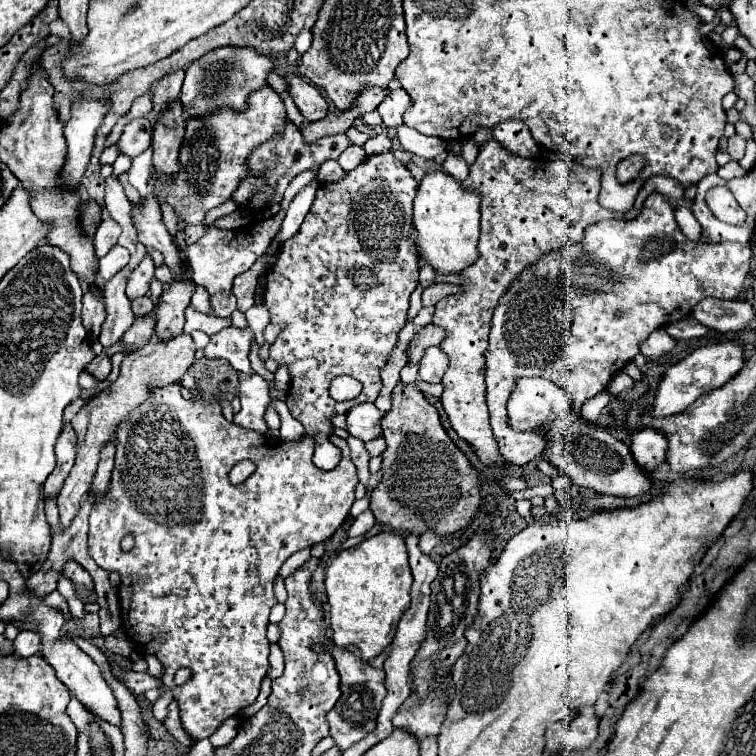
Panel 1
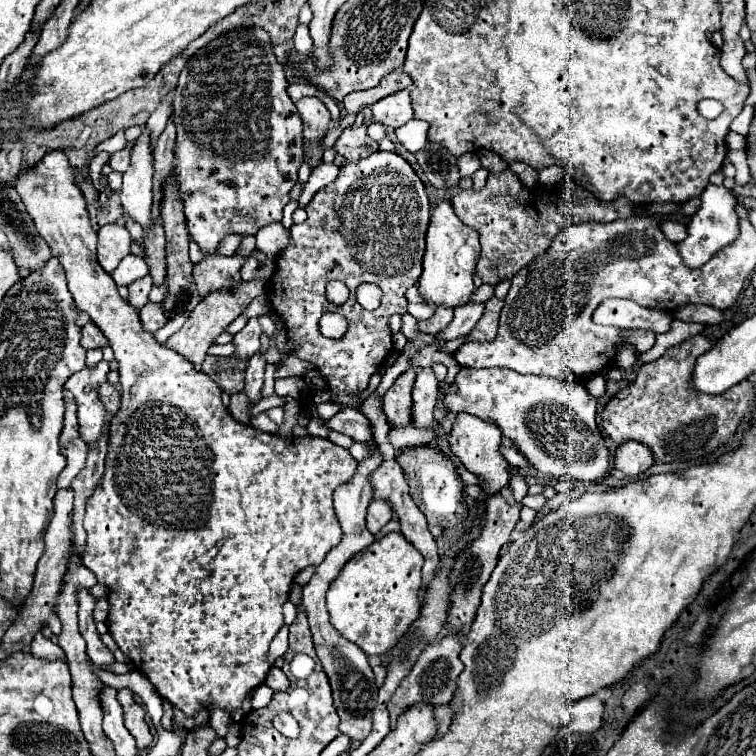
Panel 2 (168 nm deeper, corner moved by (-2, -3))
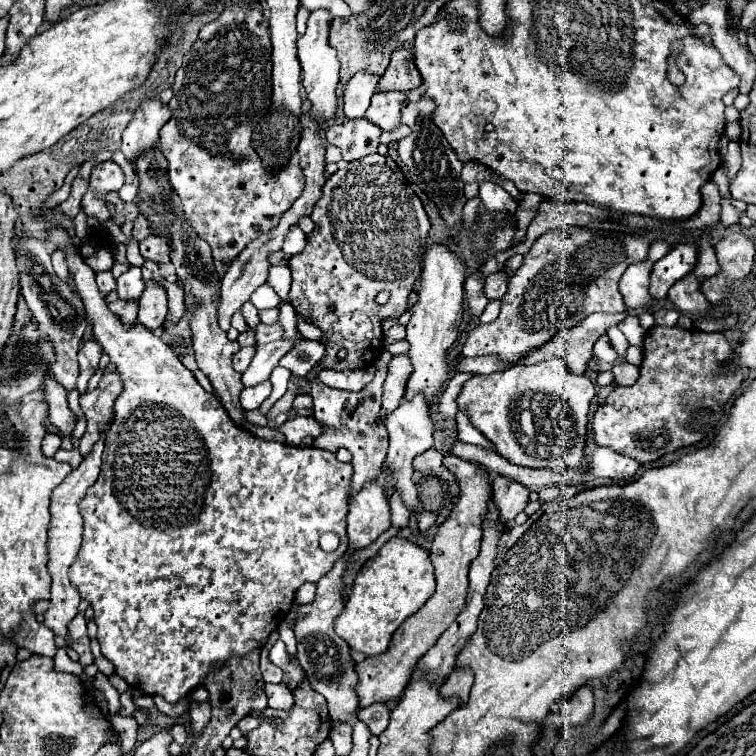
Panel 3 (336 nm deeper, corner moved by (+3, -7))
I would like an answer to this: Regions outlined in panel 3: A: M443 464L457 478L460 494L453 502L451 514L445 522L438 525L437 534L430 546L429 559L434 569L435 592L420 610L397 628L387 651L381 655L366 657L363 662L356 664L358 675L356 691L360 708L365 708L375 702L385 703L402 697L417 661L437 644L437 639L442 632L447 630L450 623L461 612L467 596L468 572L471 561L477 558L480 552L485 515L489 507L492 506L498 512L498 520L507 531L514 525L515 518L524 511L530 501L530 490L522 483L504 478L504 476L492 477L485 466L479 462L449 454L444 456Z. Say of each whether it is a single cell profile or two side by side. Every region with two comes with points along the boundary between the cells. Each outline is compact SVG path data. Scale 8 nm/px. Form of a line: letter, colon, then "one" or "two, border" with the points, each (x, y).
A: two, border (492, 477), (489, 501), (491, 505)

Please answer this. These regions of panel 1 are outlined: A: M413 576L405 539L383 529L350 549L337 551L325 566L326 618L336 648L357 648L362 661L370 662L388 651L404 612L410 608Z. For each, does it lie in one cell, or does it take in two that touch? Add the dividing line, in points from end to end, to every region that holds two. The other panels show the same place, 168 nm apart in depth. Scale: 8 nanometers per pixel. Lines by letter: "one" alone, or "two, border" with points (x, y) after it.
A: one

